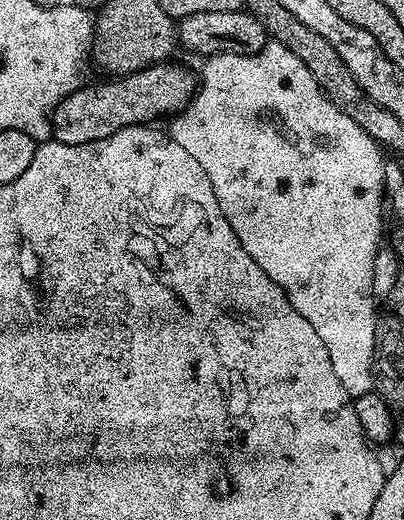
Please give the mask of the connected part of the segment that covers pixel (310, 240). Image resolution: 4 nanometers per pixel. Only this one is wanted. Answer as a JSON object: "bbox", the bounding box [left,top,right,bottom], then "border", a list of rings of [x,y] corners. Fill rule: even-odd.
{"bbox":[168,40,387,399],"border":[[[271,40],[266,48],[261,49],[259,53],[218,53],[215,57],[205,58],[203,65],[206,66],[203,67],[202,73],[200,69],[198,92],[195,93],[190,104],[181,113],[169,118],[168,124],[170,126],[168,126],[168,132],[171,139],[176,143],[180,143],[180,147],[184,147],[184,151],[188,151],[188,155],[192,155],[196,159],[196,163],[200,163],[200,167],[204,167],[204,175],[208,175],[208,179],[212,183],[212,191],[216,191],[216,199],[220,203],[220,211],[224,211],[224,219],[228,219],[232,231],[236,231],[236,237],[240,239],[240,243],[248,251],[248,255],[252,255],[252,259],[256,259],[256,263],[260,263],[260,267],[268,275],[268,279],[275,281],[285,291],[288,299],[292,303],[292,307],[296,307],[296,311],[300,311],[300,315],[304,315],[304,319],[308,319],[308,323],[312,323],[312,331],[316,331],[316,335],[320,335],[320,339],[324,339],[324,347],[328,347],[328,355],[332,359],[332,367],[336,371],[336,379],[340,379],[340,383],[344,387],[346,394],[353,399],[371,392],[375,388],[373,369],[373,332],[376,331],[376,312],[374,313],[374,301],[376,302],[374,291],[374,260],[381,244],[379,241],[380,229],[382,227],[382,205],[384,209],[384,194],[387,192],[386,165],[382,162],[382,156],[384,156],[383,150],[359,125],[352,123],[352,119],[348,119],[348,115],[344,115],[344,111],[340,111],[340,107],[336,107],[327,99],[326,93],[316,83],[312,71],[308,71],[308,67],[296,55],[292,55],[292,51],[288,51],[288,47],[284,47],[278,41]]]}

